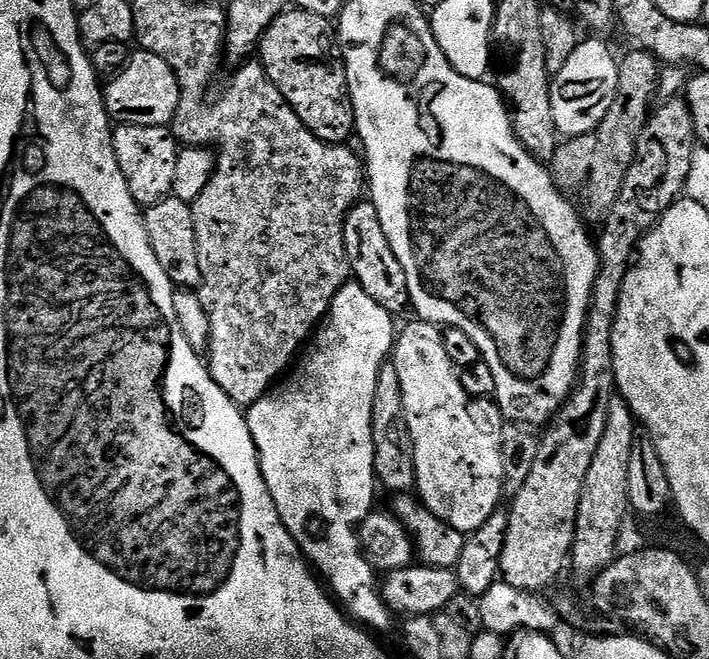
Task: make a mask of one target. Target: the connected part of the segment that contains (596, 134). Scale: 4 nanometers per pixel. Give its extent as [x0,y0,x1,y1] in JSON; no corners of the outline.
[550,51,662,222]

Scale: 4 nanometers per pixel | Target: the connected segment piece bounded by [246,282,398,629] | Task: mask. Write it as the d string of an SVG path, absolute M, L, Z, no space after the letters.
M343 284L338 294L334 294L334 302L328 308L327 316L320 321L310 343L303 349L291 371L269 388L262 398L258 398L258 402L246 408L248 429L254 438L256 453L260 456L260 473L264 475L268 493L274 498L274 506L286 530L304 553L304 559L323 577L326 584L328 579L327 587L342 605L343 611L353 621L369 629L388 628L394 621L393 613L389 612L384 599L380 597L378 573L360 549L358 531L360 523L374 510L375 504L372 503L378 493L374 470L372 407L374 386L378 386L378 370L382 370L384 363L393 355L394 341L398 335L397 325L392 325L392 320L393 313L378 306L378 302L374 302L374 298L370 298L360 284Z

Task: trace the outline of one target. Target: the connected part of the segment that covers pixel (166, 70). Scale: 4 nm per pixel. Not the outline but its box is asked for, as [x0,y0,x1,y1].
[103,50,180,128]

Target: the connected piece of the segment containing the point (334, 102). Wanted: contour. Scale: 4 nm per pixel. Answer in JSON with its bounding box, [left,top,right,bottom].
[258,8,356,144]

